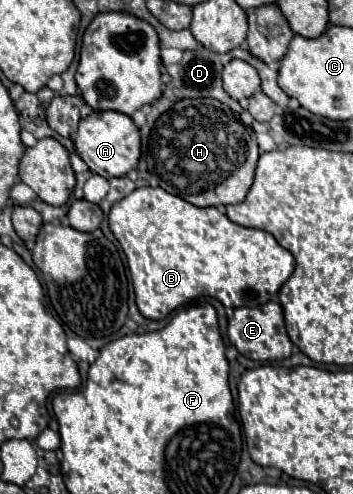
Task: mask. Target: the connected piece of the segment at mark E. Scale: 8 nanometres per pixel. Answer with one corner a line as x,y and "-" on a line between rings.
267,302
257,308
235,308
232,318
229,318
227,336
229,336
229,342
239,350
239,354
259,362
285,360
291,356
291,348
293,348
285,330
283,310
277,302

